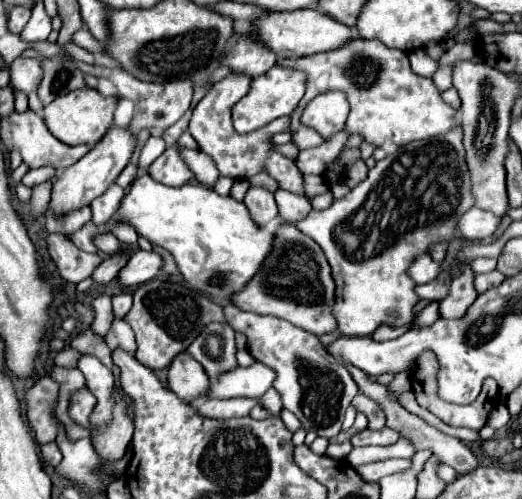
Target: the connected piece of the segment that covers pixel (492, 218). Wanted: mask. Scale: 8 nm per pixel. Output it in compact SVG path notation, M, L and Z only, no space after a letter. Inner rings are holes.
M472 208L460 218L458 230L460 234L464 234L464 238L482 240L482 238L490 238L498 230L500 222L502 222L500 216L482 208Z

